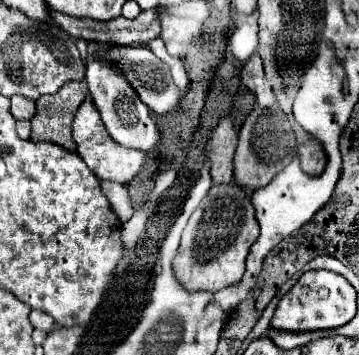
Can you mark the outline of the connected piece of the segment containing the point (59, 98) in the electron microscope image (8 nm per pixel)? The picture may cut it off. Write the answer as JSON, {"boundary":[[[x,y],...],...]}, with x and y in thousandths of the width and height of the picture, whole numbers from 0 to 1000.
{"boundary":[[[189,231],[156,265],[117,270],[100,282],[100,327],[89,332],[89,400],[145,400],[212,428],[212,400],[201,394],[201,338],[217,299],[245,270],[240,231]]]}

